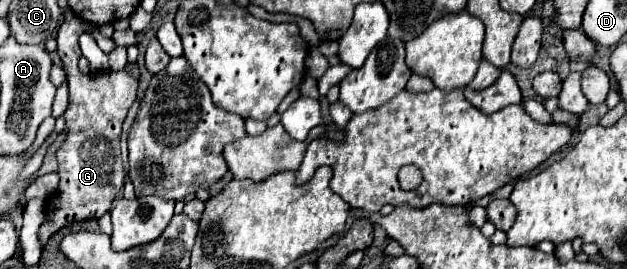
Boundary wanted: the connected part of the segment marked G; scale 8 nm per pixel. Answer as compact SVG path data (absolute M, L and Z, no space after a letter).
M72 18L60 24L58 28L58 56L62 60L62 68L68 78L70 90L70 106L64 114L66 120L66 142L56 150L58 158L58 188L48 198L44 222L38 230L40 246L46 246L52 234L62 230L72 222L82 220L98 220L106 212L110 212L114 198L120 194L126 172L120 152L120 136L122 124L132 102L138 96L138 80L128 72L98 72L98 74L82 74L78 70L80 46L78 38L84 34L84 22L80 18Z

